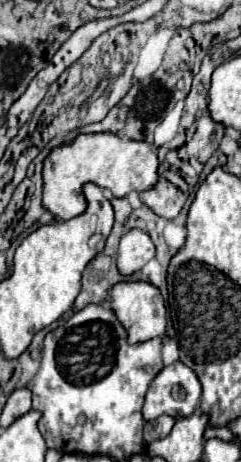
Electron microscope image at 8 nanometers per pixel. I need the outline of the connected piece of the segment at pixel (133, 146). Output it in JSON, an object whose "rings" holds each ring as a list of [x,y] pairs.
{"rings":[[[114,133],[78,135],[74,143],[54,149],[44,161],[44,207],[56,217],[66,221],[78,217],[86,209],[82,187],[94,183],[108,189],[114,197],[126,197],[132,191],[148,191],[158,181],[158,155],[154,145],[146,141],[130,141]]]}

